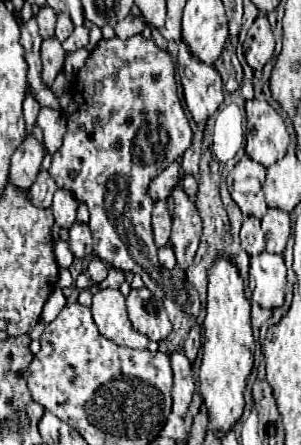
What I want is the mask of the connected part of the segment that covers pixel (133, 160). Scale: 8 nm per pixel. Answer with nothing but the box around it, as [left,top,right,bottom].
[49,34,201,354]

